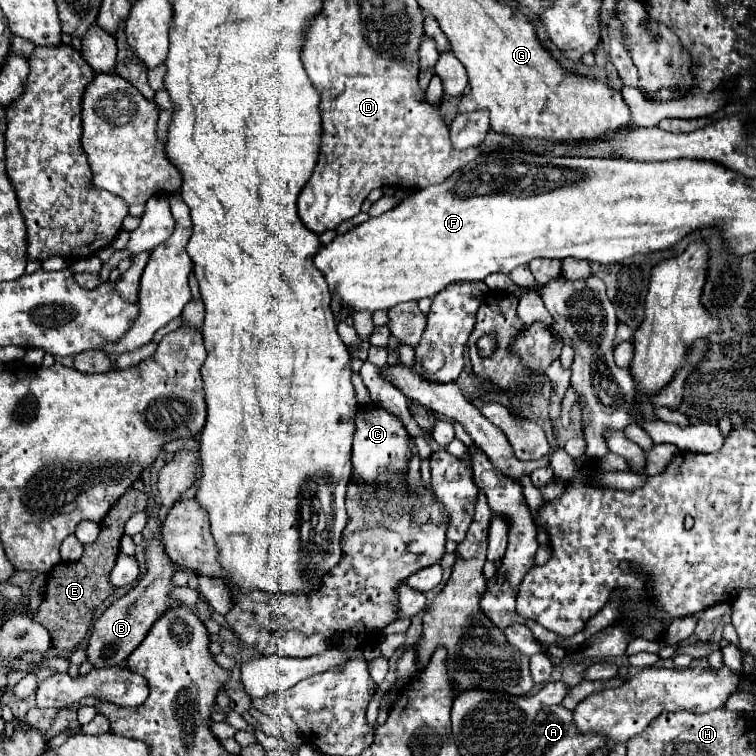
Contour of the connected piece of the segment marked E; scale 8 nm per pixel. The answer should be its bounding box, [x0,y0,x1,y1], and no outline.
[34,489,148,649]

